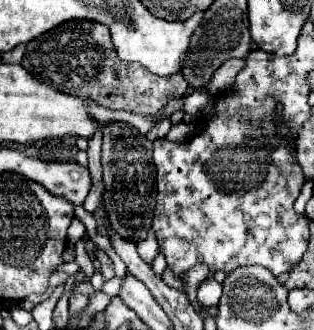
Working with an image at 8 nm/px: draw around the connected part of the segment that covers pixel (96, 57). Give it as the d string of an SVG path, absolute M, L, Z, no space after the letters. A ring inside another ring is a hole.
M71 20L27 42L21 66L35 76L35 80L59 92L79 98L93 98L105 108L127 110L143 116L155 116L165 110L171 100L179 100L187 90L187 80L183 74L161 78L147 72L141 64L123 64L123 60L115 56L109 28L99 22Z

